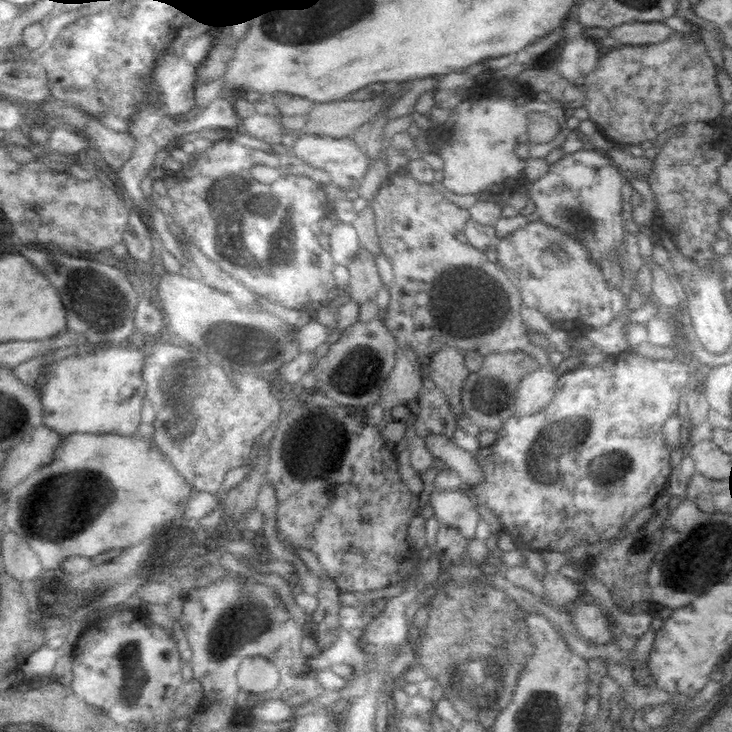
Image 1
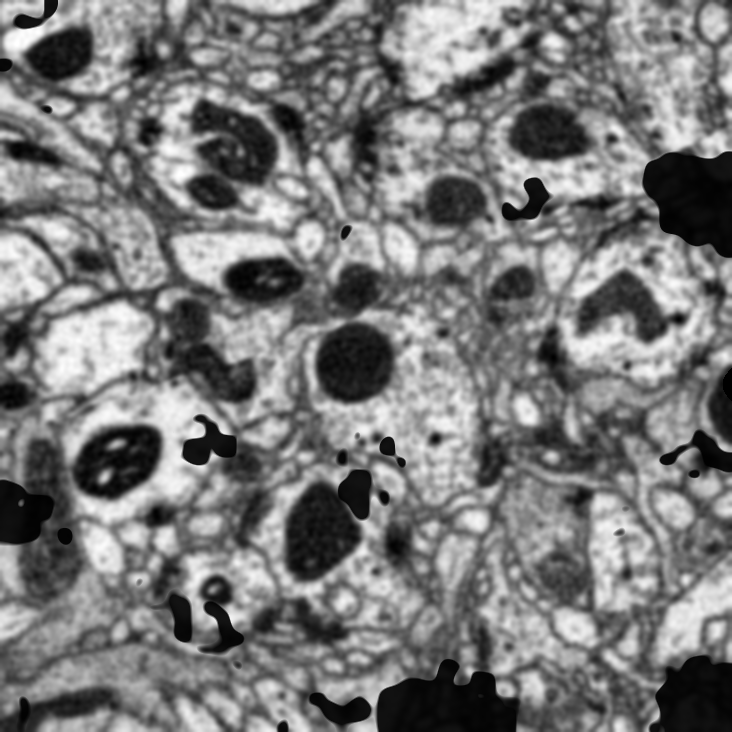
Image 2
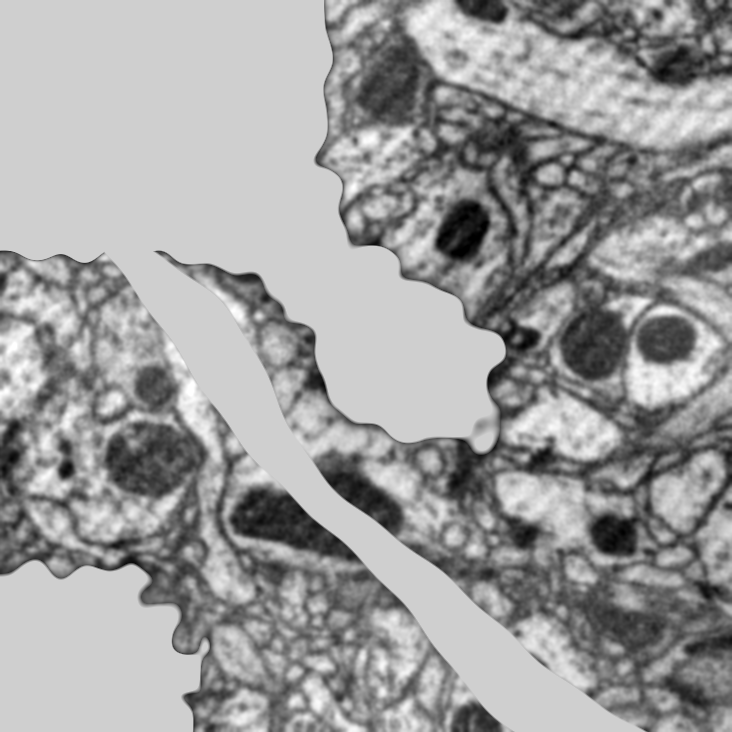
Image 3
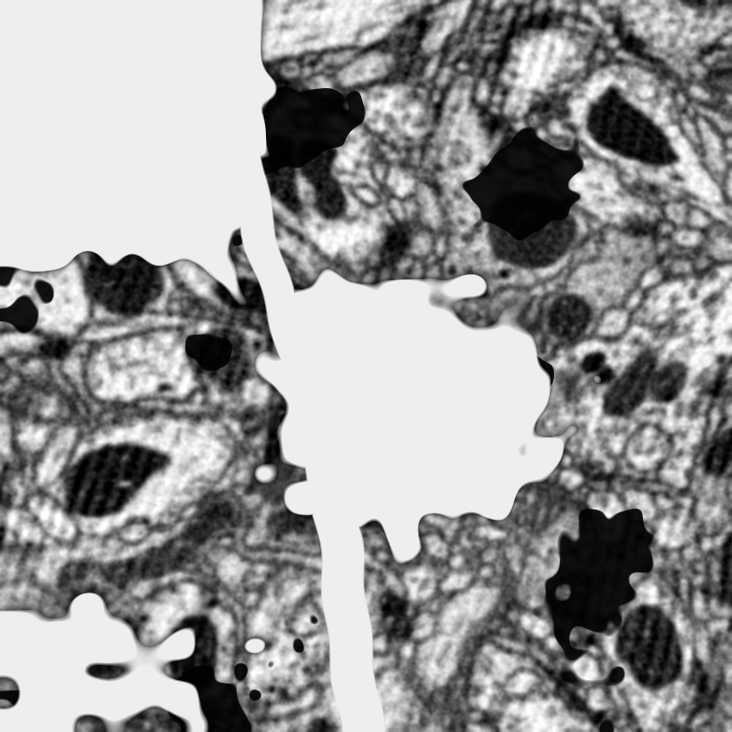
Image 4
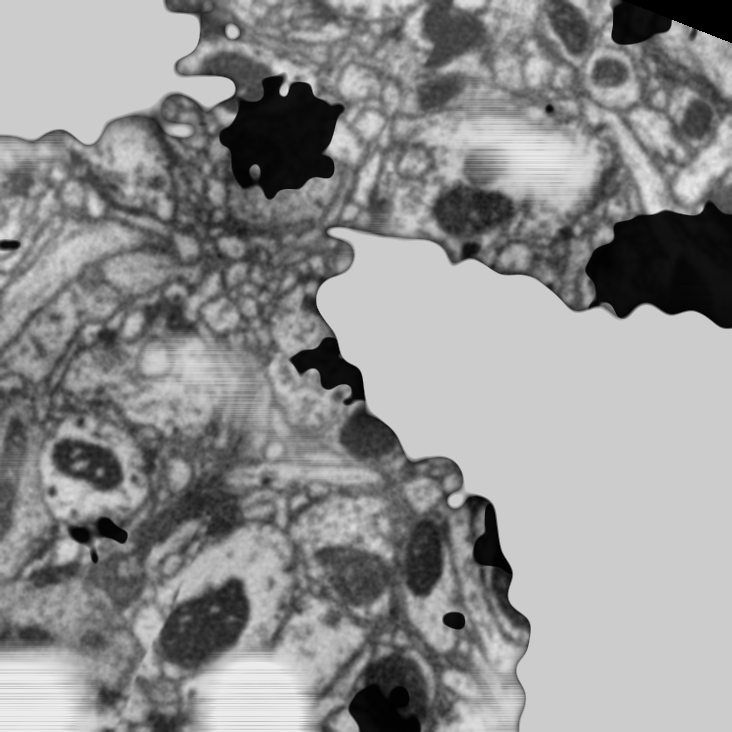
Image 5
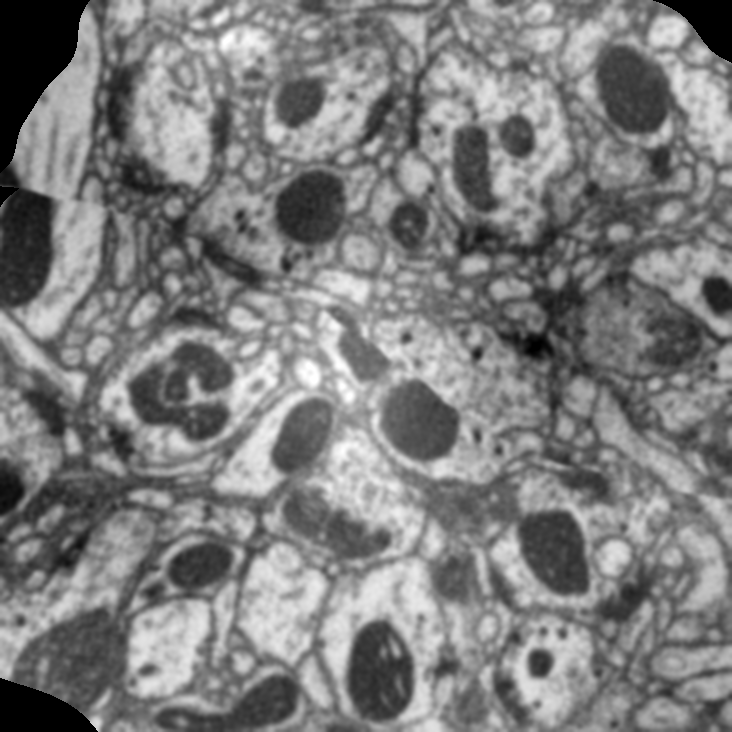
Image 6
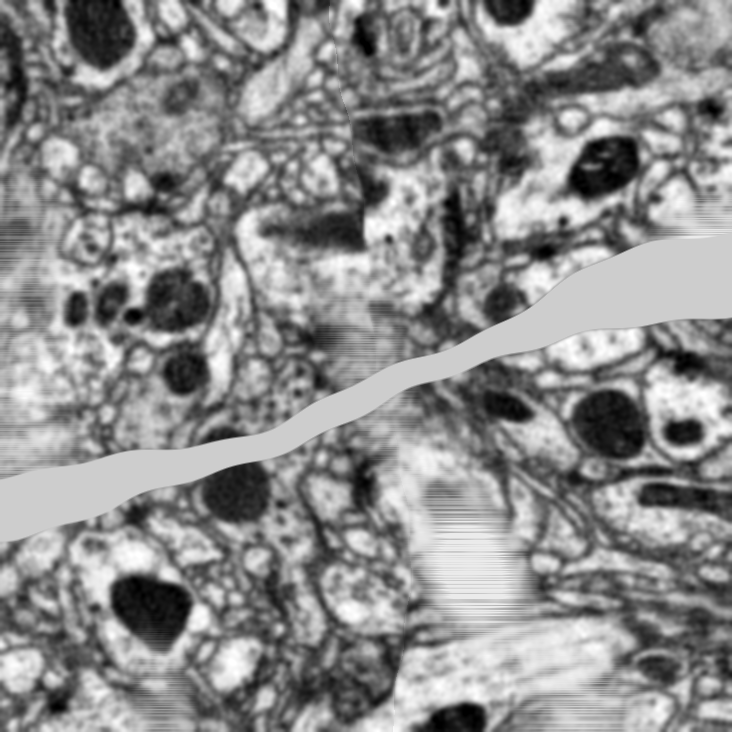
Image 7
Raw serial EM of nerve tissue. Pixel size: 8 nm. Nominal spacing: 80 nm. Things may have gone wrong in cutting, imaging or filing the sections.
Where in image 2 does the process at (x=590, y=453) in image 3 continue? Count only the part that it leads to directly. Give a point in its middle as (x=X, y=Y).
(x=81, y=353)

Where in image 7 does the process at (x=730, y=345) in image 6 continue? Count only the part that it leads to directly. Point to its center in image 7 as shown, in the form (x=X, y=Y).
(x=171, y=12)

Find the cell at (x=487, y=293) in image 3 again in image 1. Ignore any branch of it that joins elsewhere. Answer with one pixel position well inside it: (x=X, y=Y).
(x=264, y=236)

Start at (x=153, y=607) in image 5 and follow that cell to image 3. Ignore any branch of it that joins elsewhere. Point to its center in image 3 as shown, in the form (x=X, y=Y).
(x=673, y=558)

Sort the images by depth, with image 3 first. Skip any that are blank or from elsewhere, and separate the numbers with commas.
3, 7, 4, 5, 1, 6, 2

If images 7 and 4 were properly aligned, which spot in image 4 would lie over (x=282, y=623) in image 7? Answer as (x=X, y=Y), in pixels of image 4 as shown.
(x=487, y=97)

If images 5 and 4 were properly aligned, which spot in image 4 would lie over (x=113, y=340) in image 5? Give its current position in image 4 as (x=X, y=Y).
(x=318, y=669)

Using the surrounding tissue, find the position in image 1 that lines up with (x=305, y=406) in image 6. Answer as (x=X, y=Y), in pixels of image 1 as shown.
(x=283, y=334)

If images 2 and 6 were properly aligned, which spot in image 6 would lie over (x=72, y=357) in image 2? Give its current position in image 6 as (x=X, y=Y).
(x=272, y=628)

